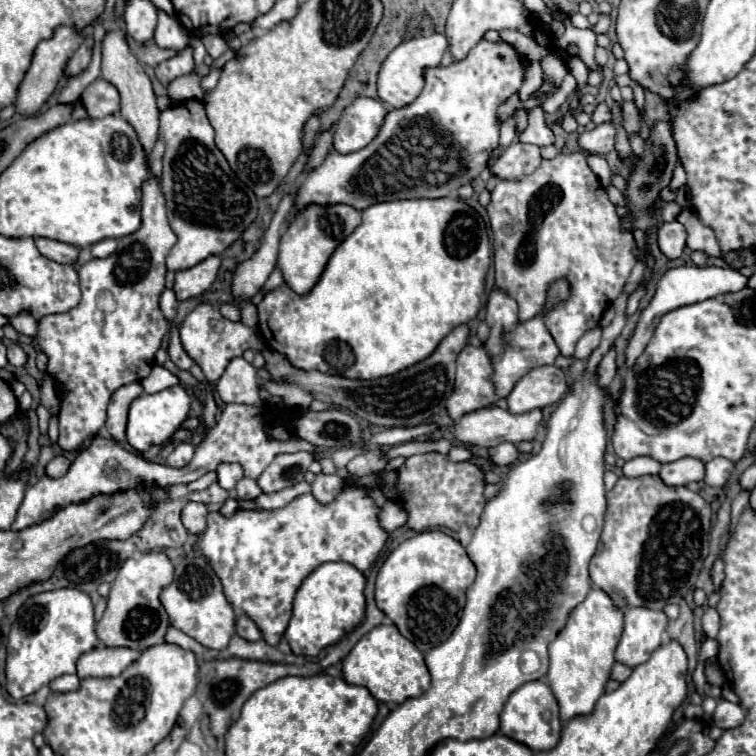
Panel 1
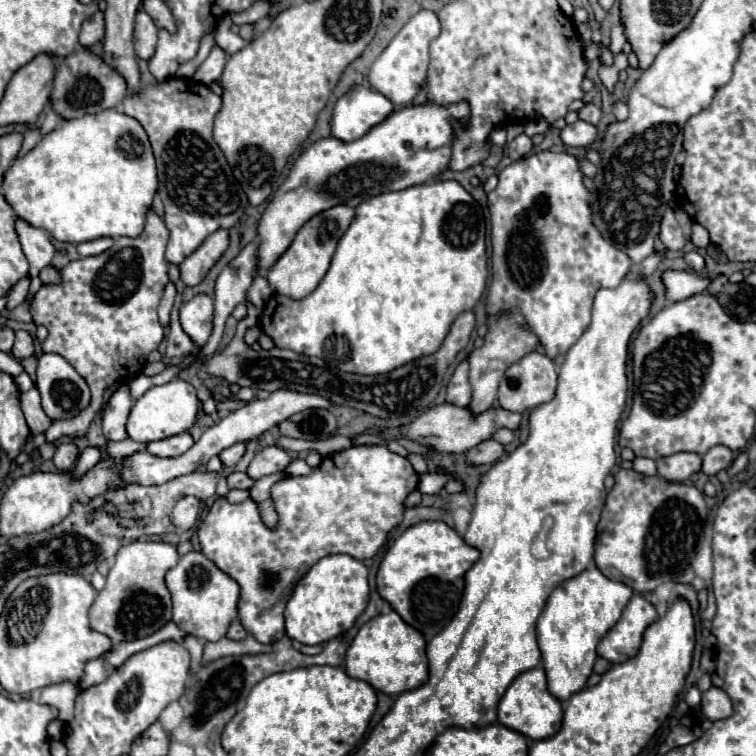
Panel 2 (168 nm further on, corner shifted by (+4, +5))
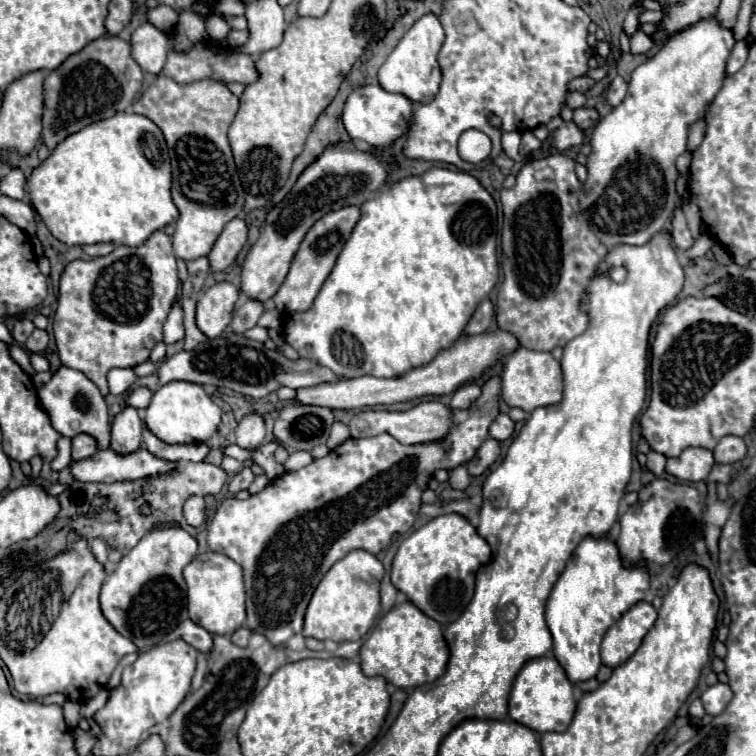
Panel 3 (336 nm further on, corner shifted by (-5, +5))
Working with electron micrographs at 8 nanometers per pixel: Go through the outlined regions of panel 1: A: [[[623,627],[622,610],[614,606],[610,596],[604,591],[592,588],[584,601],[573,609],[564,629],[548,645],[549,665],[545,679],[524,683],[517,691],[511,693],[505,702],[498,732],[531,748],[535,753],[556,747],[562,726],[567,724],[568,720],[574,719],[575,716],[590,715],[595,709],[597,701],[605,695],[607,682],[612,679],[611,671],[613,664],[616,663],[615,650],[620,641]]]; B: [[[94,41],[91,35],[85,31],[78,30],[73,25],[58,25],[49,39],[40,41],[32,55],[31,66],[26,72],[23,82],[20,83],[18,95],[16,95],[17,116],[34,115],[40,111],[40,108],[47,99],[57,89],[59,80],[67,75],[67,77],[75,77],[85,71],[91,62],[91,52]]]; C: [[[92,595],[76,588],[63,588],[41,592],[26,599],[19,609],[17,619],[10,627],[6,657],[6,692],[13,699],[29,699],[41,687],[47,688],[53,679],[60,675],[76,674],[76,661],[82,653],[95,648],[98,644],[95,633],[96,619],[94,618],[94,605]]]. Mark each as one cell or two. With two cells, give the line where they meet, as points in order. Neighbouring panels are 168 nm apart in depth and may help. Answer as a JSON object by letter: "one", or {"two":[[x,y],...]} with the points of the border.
{"A":{"two":[[545,679],[557,701],[559,718],[563,724]]},"B":{"two":[[86,35],[65,64],[64,74]]},"C":"one"}

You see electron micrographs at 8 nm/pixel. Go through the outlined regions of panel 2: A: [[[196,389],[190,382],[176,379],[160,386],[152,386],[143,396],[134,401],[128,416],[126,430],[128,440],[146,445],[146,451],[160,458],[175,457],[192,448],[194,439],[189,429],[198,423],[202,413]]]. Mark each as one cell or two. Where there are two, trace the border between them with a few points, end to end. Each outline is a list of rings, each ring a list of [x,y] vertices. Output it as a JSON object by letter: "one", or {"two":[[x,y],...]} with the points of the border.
{"A":{"two":[[188,431],[150,441],[146,445]]}}

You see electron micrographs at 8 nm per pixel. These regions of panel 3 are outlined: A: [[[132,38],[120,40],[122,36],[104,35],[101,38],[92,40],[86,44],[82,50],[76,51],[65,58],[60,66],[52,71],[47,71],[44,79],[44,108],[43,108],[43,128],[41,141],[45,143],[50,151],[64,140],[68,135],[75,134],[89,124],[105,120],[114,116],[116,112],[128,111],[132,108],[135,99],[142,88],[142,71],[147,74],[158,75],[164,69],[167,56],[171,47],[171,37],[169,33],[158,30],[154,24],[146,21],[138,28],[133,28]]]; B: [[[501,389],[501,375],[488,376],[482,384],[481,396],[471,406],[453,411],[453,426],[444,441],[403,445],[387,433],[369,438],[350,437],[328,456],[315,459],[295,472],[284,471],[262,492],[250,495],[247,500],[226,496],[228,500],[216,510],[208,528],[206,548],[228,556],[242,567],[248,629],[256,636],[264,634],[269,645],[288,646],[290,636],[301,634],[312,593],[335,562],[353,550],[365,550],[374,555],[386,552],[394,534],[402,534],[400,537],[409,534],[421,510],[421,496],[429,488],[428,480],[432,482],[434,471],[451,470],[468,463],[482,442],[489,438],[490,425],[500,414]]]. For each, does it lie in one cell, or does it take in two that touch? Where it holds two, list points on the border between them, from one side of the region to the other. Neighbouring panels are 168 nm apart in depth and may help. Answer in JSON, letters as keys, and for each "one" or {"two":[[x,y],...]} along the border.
{"A":{"two":[[129,39],[131,55],[142,70]]},"B":"one"}

